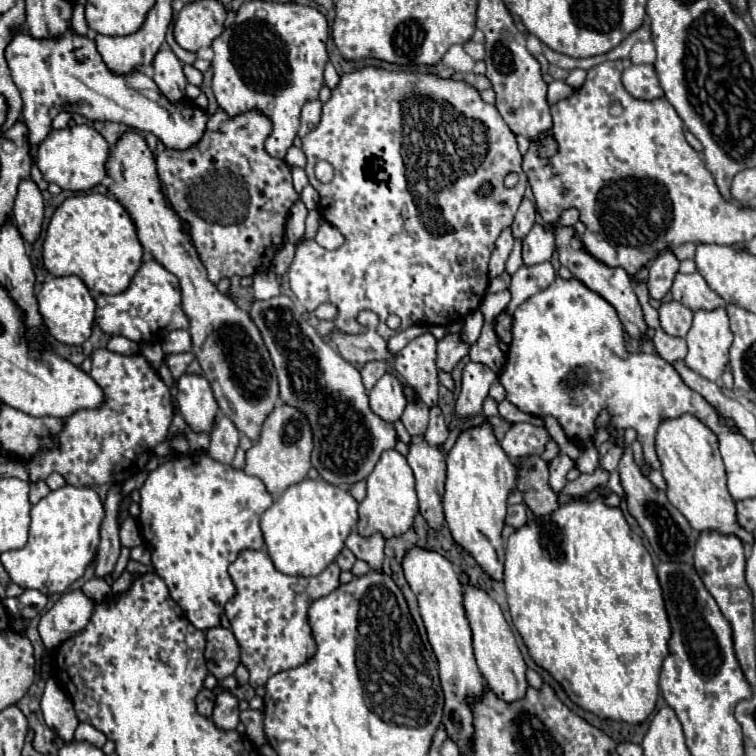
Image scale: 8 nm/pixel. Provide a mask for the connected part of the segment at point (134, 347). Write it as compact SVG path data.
M111 336L107 348L111 352L119 352L119 354L137 354L139 352L139 344L125 336Z

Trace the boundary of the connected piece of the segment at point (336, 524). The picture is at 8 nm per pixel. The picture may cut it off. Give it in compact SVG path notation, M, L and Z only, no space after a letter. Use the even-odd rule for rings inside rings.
M303 480L295 486L289 486L275 502L271 508L267 508L261 516L261 530L263 530L263 538L265 538L265 546L267 552L275 564L275 568L283 574L289 576L315 576L319 572L323 572L343 550L347 536L353 532L353 526L357 526L359 522L359 514L357 514L357 500L351 496L351 492L339 488L339 486L331 486L325 480Z

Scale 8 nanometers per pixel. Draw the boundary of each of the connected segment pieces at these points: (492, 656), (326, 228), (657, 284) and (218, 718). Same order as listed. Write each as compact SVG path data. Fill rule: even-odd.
M467 578L461 580L465 584L465 612L467 620L473 630L473 650L477 666L487 680L489 688L495 692L497 698L505 700L507 704L513 704L517 700L523 700L527 694L527 666L519 652L519 646L515 642L515 636L495 600L491 600L483 590L477 590L473 586L467 586Z
M321 224L321 226L319 226L319 232L317 232L317 236L315 236L315 242L317 242L319 246L327 248L327 250L335 250L335 248L339 248L339 246L345 242L345 236L343 236L339 230L335 230L335 226L331 226L331 224Z
M663 252L655 258L655 262L649 266L649 278L647 278L649 296L653 300L665 298L665 294L673 286L677 270L679 270L679 260L673 256L673 252Z
M227 690L217 694L215 710L213 710L211 720L215 722L217 728L235 730L235 726L239 724L239 700Z

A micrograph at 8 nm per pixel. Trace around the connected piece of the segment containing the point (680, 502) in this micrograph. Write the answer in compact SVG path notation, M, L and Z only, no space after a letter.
M685 414L683 418L661 422L657 434L657 454L663 466L663 476L667 480L667 498L669 502L687 518L693 530L707 532L715 530L719 534L733 534L741 542L753 544L753 534L743 530L737 522L735 500L727 490L727 476L723 468L723 460L719 456L717 438L707 426L703 426L697 418Z

